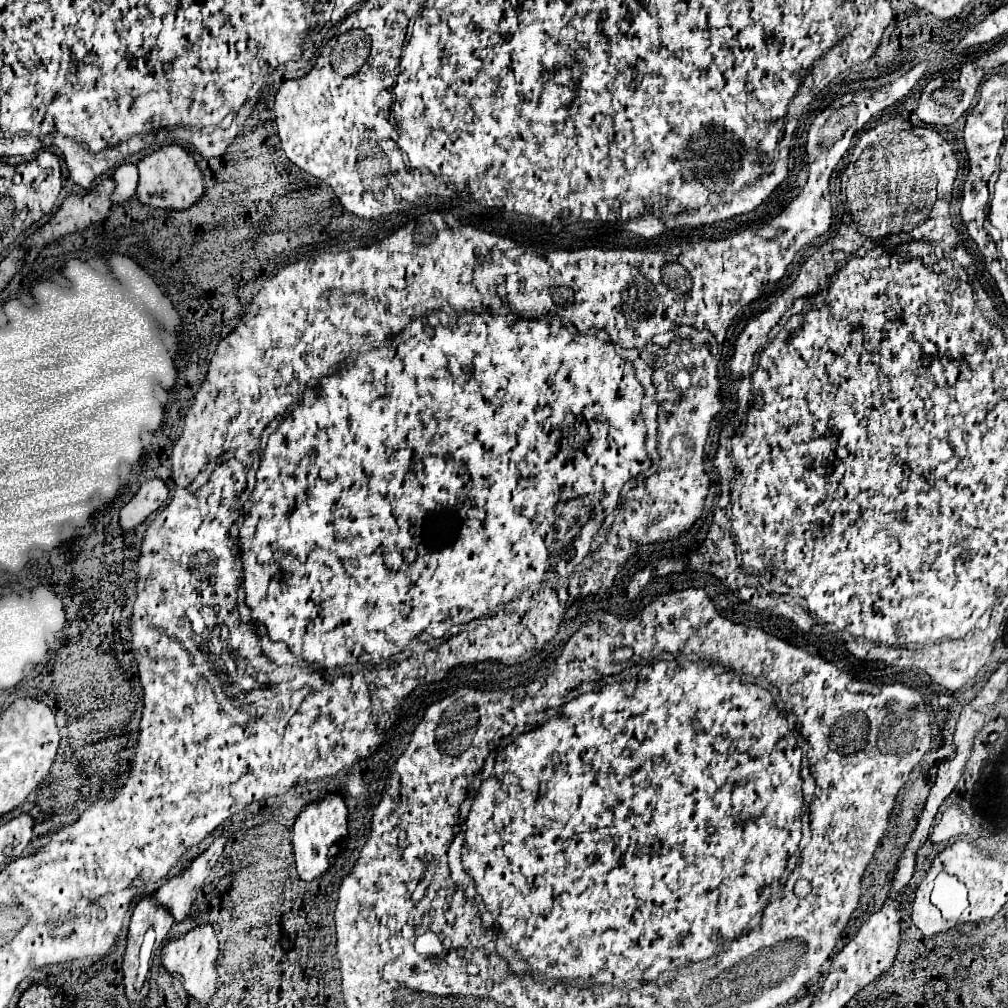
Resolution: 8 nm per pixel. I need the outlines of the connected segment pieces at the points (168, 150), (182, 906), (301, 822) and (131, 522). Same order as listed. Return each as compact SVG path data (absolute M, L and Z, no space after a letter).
M167 145L155 151L153 155L139 161L139 187L137 197L141 203L159 209L181 211L193 207L205 193L203 171L199 169L195 157L185 145Z
M227 833L219 835L213 845L203 855L199 855L179 877L167 879L163 887L153 895L155 905L167 909L173 915L175 923L183 923L189 917L193 901L197 899L205 879L225 849L225 837Z
M331 795L319 803L307 805L295 821L295 835L293 835L295 865L297 865L299 877L303 881L321 879L329 869L329 861L327 861L329 849L333 845L341 845L345 849L347 835L349 835L349 831L347 831L347 807L345 807L341 795Z
M151 479L141 485L141 489L133 495L133 499L121 509L119 523L125 531L135 529L147 517L151 517L157 509L163 507L167 499L167 485L161 479Z

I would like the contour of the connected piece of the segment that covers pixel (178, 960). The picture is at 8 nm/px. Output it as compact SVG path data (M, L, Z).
M201 923L199 927L191 929L185 937L173 939L161 949L161 967L169 975L173 975L181 981L181 985L185 987L189 997L193 997L201 1005L205 1005L211 1001L215 991L221 987L219 975L217 975L217 957L219 957L219 941L215 937L215 931L209 923Z

